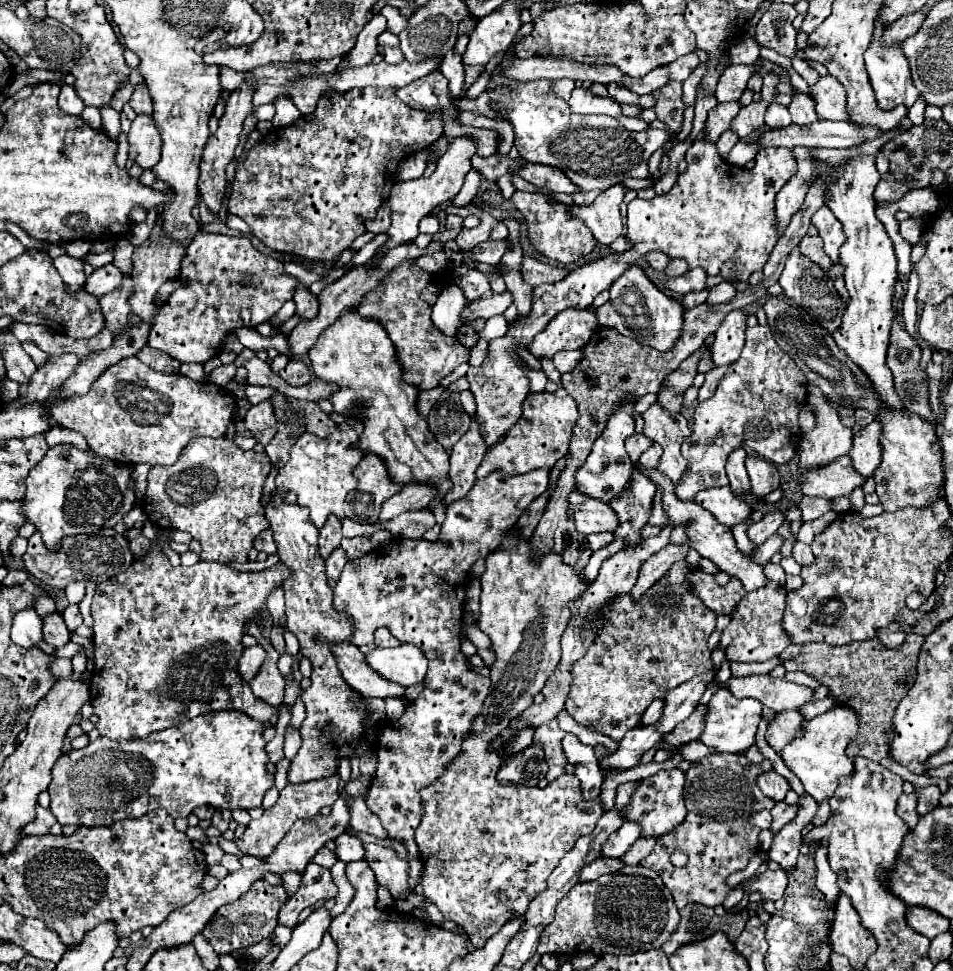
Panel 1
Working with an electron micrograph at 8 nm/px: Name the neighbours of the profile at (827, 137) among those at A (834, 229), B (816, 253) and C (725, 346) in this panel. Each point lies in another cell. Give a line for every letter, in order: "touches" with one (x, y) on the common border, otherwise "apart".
A: apart
B: apart
C: apart

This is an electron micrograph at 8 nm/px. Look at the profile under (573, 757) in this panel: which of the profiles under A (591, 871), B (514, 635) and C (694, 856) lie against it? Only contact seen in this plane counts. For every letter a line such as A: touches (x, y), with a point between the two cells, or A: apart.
A: apart
B: touches (580, 790)
C: apart

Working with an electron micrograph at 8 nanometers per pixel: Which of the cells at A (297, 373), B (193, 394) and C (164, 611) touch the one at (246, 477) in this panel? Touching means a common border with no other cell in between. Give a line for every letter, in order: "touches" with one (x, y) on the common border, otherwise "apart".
A: apart
B: touches (185, 446)
C: touches (213, 562)

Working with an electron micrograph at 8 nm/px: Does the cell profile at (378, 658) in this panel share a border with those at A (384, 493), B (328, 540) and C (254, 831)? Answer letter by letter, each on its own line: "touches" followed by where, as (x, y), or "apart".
A: apart
B: apart
C: apart

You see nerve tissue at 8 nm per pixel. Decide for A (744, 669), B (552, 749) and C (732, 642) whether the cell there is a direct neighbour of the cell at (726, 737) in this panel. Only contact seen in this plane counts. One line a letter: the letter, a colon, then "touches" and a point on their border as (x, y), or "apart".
A: apart
B: apart
C: apart

